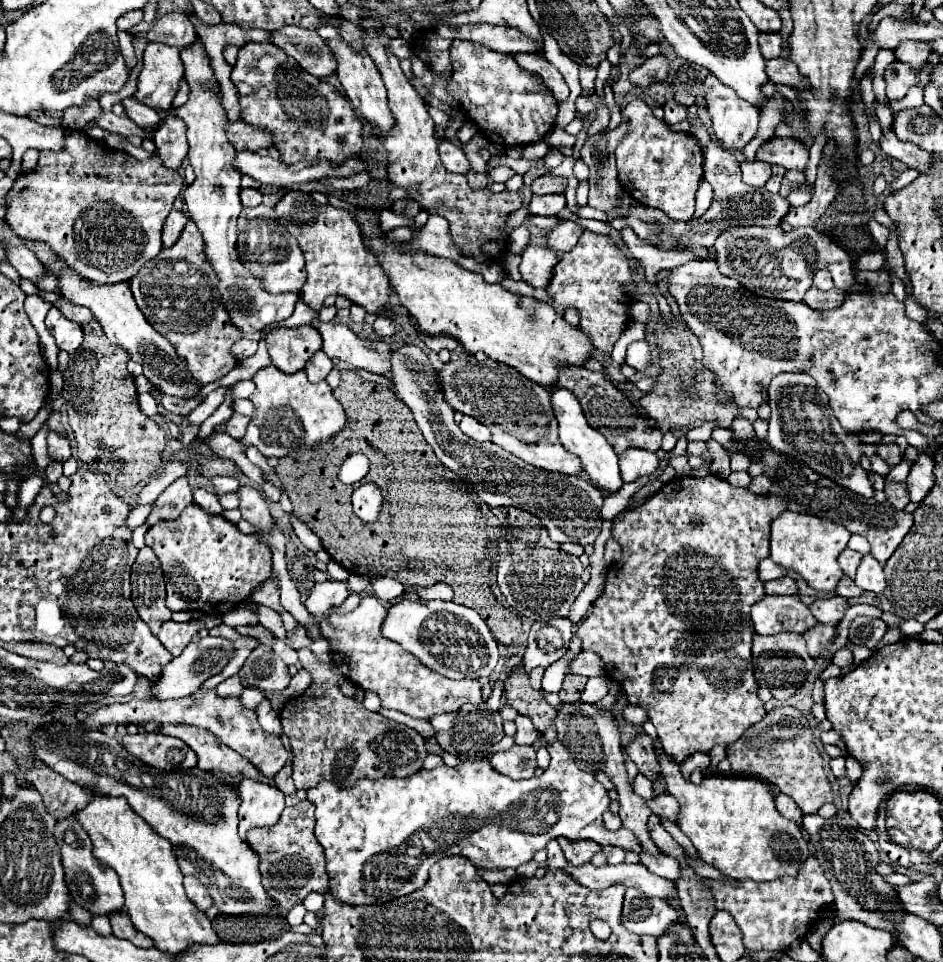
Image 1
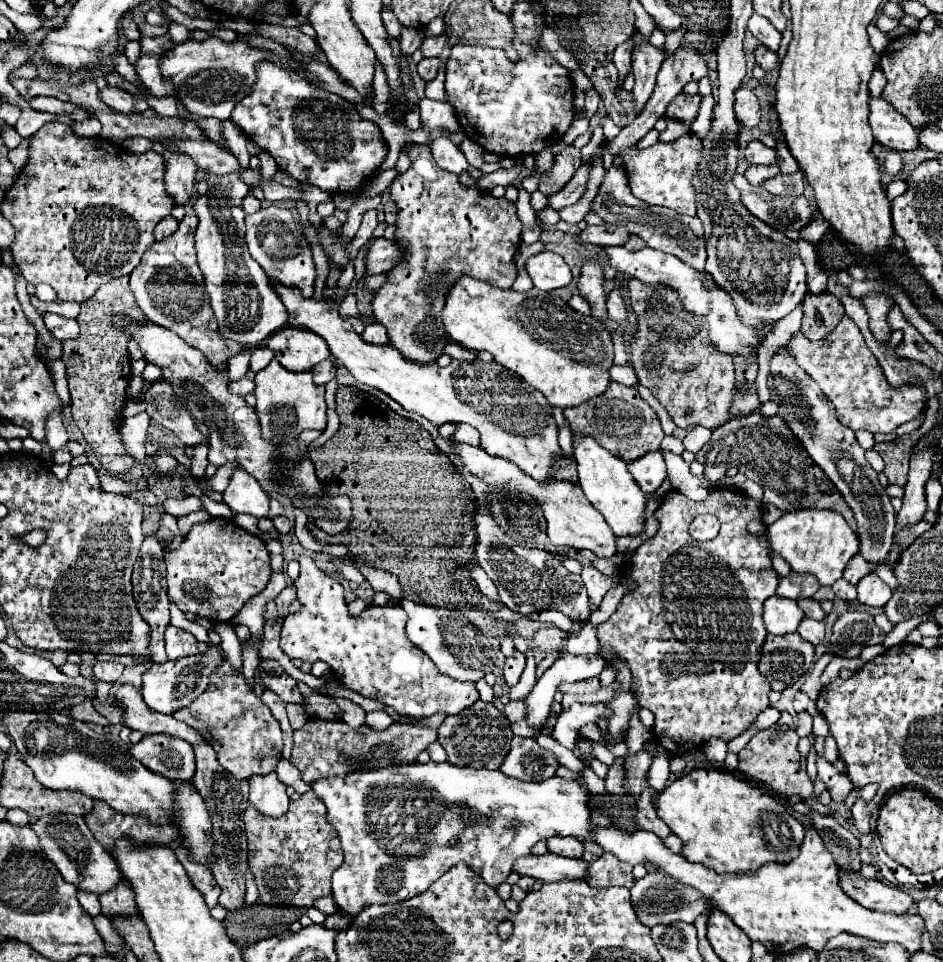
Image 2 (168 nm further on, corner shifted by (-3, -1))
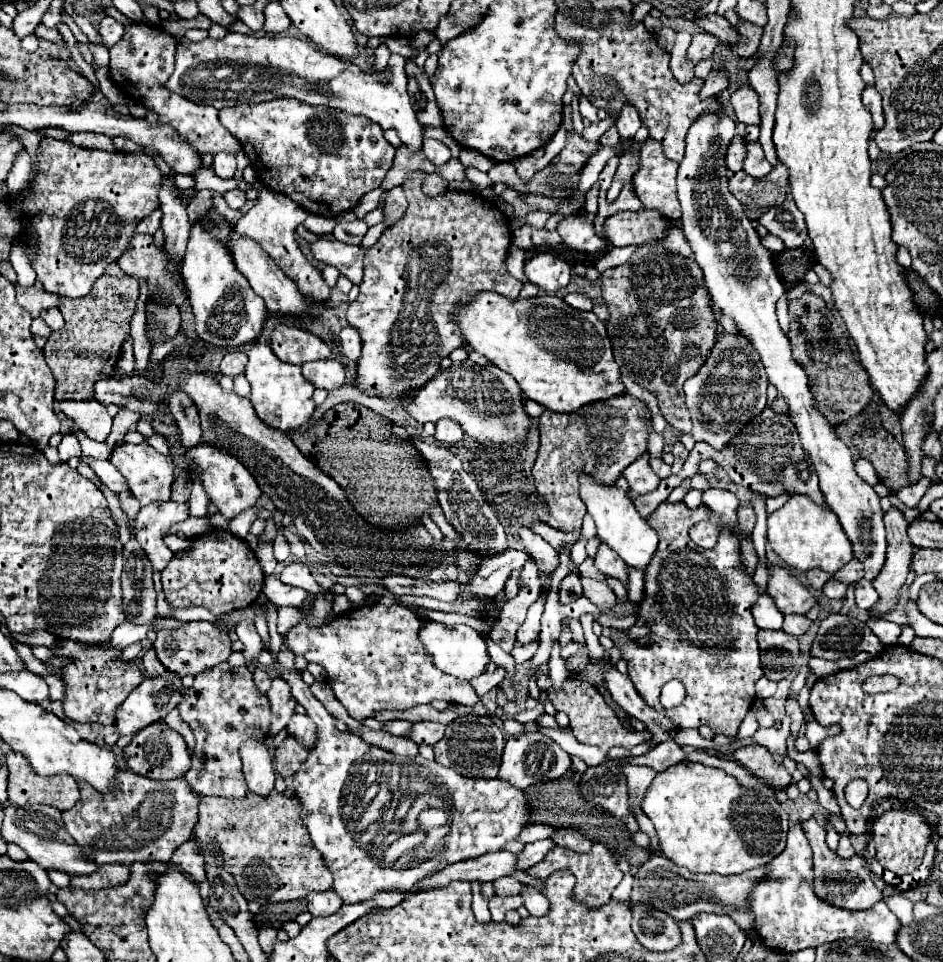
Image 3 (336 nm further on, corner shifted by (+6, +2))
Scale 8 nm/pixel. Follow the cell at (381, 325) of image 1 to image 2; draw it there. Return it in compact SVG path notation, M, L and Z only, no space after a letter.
M367 323L365 329L363 329L363 333L361 333L361 337L367 343L371 343L371 345L387 345L389 343L385 327L379 325L379 323Z

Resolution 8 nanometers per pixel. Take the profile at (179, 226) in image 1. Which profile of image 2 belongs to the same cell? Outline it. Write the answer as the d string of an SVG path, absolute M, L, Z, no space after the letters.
M165 217L163 221L159 221L159 223L157 223L157 227L155 227L153 235L155 235L155 239L157 239L157 241L161 241L161 239L165 239L165 237L173 235L173 233L177 231L177 227L179 227L179 223L177 223L173 217Z

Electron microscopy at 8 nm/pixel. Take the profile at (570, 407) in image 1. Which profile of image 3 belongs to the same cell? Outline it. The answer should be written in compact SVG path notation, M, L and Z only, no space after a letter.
M580 472L578 474L578 482L580 482L580 498L584 500L584 504L588 508L588 514L596 522L598 538L602 542L606 542L628 566L634 566L634 568L642 570L650 562L652 554L656 552L658 536L650 528L650 524L638 514L630 494L626 490L618 488L616 484L602 484L602 482L598 482L588 472Z

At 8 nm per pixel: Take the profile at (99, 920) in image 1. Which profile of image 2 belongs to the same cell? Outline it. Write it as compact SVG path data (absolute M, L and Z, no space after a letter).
M77 891L77 899L79 899L81 907L83 907L91 917L97 917L97 915L101 913L101 907L99 907L99 901L97 901L97 895L95 895L95 893Z

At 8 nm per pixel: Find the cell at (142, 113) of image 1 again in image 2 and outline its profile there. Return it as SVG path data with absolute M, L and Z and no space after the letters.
M105 87L101 93L99 93L101 101L115 109L115 111L121 111L121 113L131 113L133 111L133 97L127 93L127 91L121 91L121 89L115 89L115 87Z

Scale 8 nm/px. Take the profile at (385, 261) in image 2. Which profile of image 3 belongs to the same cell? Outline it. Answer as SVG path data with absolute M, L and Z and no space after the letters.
M318 240L312 244L312 254L316 260L330 264L340 270L346 278L350 278L354 284L362 282L362 260L364 260L364 248L344 242L328 242Z

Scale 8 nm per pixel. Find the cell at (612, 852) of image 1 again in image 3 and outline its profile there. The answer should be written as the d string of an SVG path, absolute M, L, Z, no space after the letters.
M594 844L594 848L588 854L576 854L572 850L560 848L556 846L554 852L550 852L550 856L546 856L546 860L542 860L542 864L536 864L532 868L528 868L528 874L534 878L534 886L538 888L540 882L550 876L554 870L570 870L576 876L576 898L586 904L586 906L602 906L606 904L606 900L610 900L614 888L620 884L620 880L624 878L624 874L618 870L612 852L604 846L604 844Z

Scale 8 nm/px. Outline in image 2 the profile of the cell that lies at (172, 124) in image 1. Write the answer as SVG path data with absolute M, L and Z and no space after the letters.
M165 149L165 189L175 199L175 205L187 205L193 199L197 183L197 167L191 159L175 149Z

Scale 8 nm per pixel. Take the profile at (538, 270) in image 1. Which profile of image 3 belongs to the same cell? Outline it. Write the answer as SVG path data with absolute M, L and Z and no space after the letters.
M540 252L530 260L526 260L524 274L532 284L536 284L546 292L556 292L560 288L566 288L570 282L568 262L550 252Z

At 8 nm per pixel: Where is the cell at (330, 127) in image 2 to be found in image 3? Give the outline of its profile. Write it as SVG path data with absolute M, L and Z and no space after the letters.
M276 98L270 102L242 104L220 110L220 122L244 144L242 148L250 158L250 164L256 168L260 182L274 192L290 196L302 208L324 216L336 216L354 208L366 192L378 188L390 170L396 152L396 148L384 138L382 128L366 120L366 116L352 116L336 108L302 104L294 98Z

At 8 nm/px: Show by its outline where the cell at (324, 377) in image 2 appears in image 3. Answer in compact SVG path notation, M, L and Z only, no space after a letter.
M334 358L322 362L306 362L302 364L302 374L314 388L336 390L344 384L344 366Z

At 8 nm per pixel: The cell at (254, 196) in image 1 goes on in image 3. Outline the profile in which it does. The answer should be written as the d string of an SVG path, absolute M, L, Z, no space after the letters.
M230 190L230 192L224 194L224 200L228 202L230 208L240 210L244 206L244 202L246 202L246 192L244 190Z

